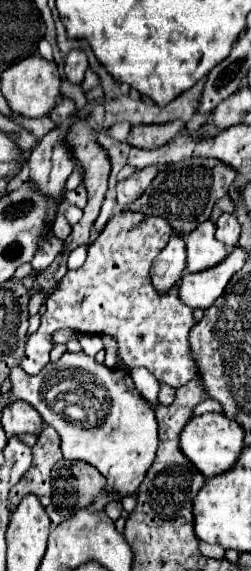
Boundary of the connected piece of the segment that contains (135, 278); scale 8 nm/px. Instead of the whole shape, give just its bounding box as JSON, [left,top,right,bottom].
[21,212,197,388]

